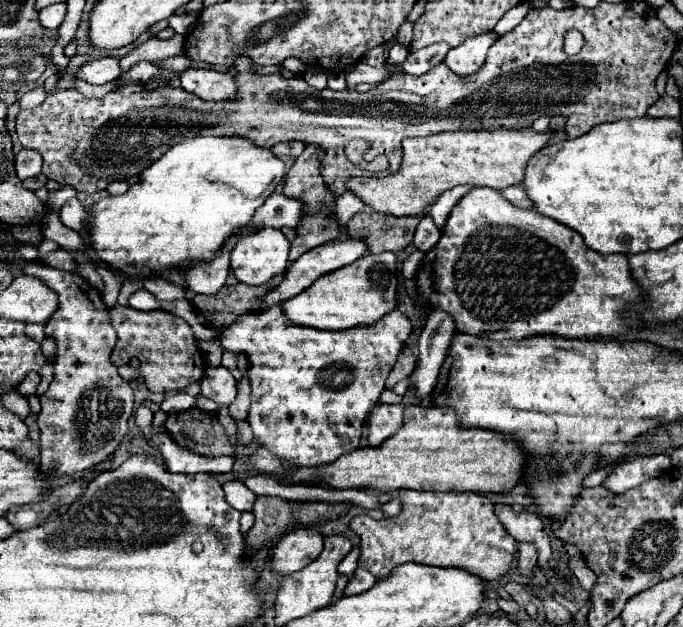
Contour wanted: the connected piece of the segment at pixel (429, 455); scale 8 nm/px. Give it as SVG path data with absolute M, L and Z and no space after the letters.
M407 406L405 408L405 424L403 428L391 436L381 448L359 448L353 454L341 456L333 464L325 464L319 468L299 468L295 472L285 472L279 460L259 448L257 456L251 456L251 464L259 470L267 472L283 472L293 482L313 480L321 476L331 488L363 488L363 490L431 490L431 492L511 492L521 480L523 470L527 466L527 454L523 446L501 434L491 430L471 428L461 430L461 420L451 408L421 408Z

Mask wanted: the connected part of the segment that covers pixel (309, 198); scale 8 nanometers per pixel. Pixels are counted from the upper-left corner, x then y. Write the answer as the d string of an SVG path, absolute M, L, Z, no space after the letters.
M307 146L303 150L303 154L295 160L295 164L291 166L291 170L285 176L285 184L283 184L283 194L295 200L303 202L303 216L301 222L297 224L295 232L297 238L291 242L291 252L289 252L289 260L299 258L303 252L317 248L321 244L339 240L339 236L343 234L343 228L339 226L335 214L335 196L331 194L331 190L325 186L321 174L319 174L319 160L321 154L325 154L323 150L317 150L317 146Z

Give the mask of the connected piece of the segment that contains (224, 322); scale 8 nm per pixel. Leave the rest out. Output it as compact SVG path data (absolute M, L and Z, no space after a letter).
M281 274L271 278L269 282L261 286L245 286L245 284L235 284L235 286L225 286L219 290L219 294L213 296L195 296L195 306L203 312L209 314L211 324L217 330L225 330L233 320L237 320L241 314L249 314L253 310L263 308L261 298L265 292L275 288L281 282Z

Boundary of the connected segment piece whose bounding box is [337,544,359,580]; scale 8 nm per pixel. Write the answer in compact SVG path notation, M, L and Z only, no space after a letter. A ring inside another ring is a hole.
M355 544L353 546L353 550L339 562L339 566L337 566L337 572L339 574L343 574L347 580L351 580L353 578L353 572L357 570L357 560L359 560L359 546Z

